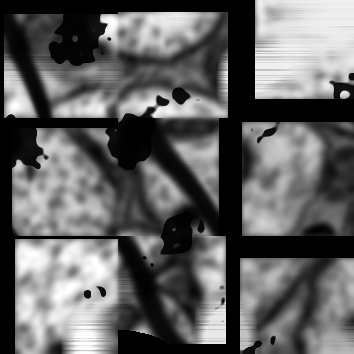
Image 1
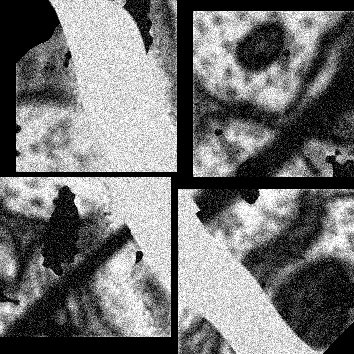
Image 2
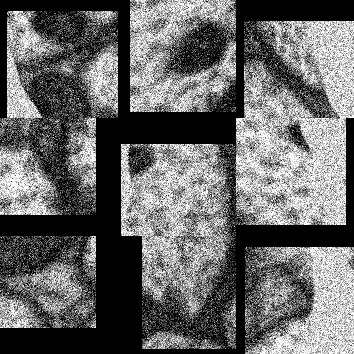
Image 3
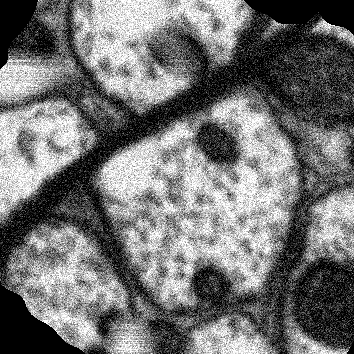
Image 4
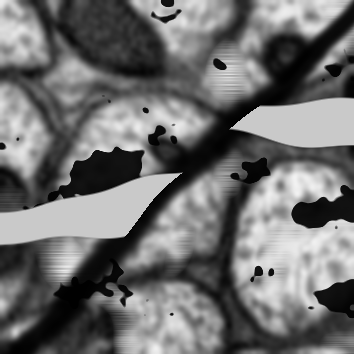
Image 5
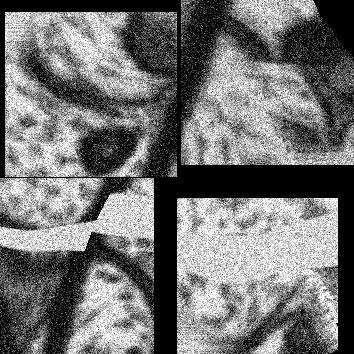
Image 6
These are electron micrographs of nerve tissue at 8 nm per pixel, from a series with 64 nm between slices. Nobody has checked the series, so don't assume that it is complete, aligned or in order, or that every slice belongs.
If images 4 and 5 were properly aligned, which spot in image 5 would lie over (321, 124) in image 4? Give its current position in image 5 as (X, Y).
(90, 62)

